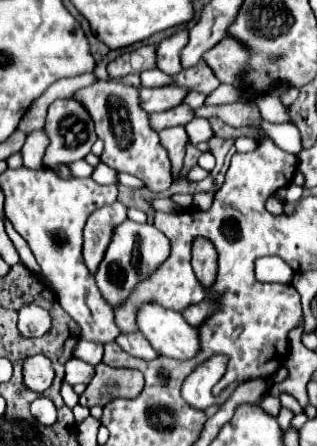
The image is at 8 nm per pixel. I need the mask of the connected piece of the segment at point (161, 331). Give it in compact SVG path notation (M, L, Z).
M154 301L140 305L136 325L160 355L190 359L200 349L198 329L188 325L180 313L164 309Z

